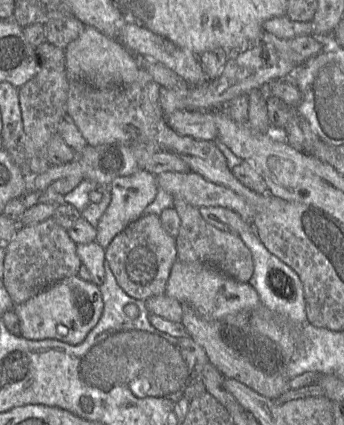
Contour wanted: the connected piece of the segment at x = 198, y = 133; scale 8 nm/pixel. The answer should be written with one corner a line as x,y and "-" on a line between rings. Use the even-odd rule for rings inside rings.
177,110
165,116
176,133
196,140
216,141
218,130
212,112

